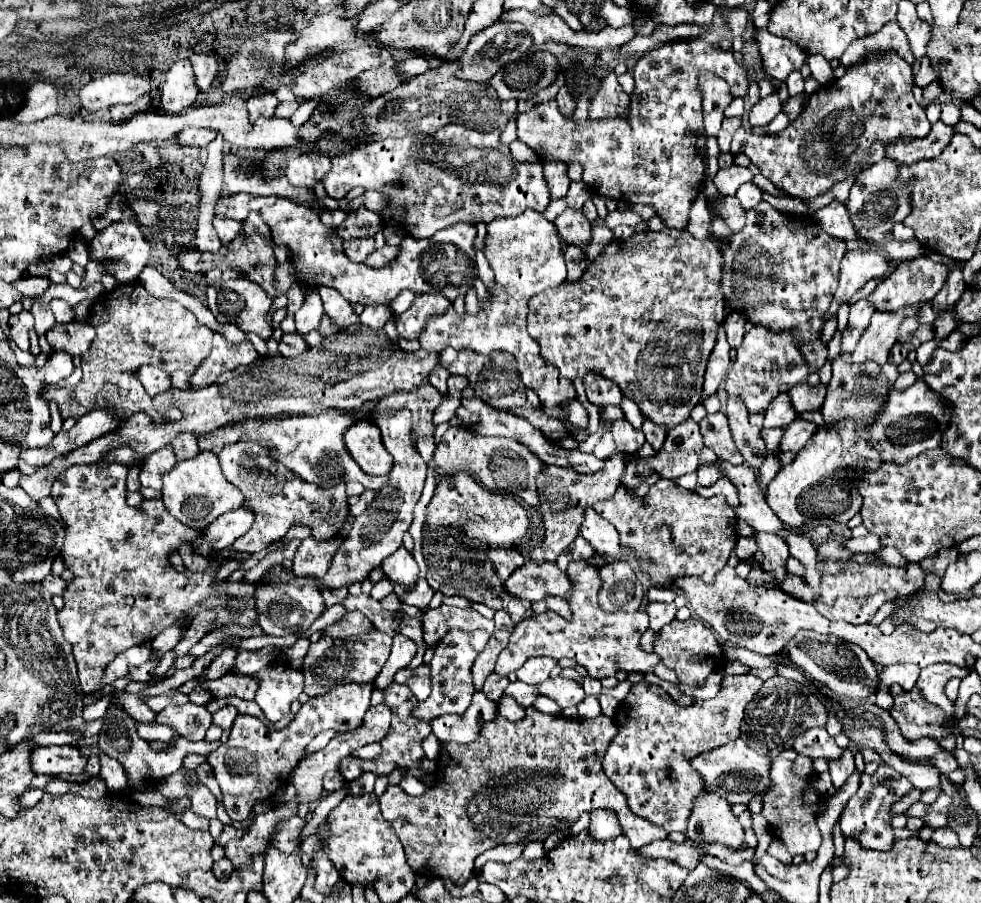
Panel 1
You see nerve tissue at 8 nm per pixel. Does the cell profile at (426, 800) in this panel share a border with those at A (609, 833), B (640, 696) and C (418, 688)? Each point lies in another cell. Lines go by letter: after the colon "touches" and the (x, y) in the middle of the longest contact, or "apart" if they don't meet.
A: touches (613, 812)
B: touches (620, 790)
C: apart

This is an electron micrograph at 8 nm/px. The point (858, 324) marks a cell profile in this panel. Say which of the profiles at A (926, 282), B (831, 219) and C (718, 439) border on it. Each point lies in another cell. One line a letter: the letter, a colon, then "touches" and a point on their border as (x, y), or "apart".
A: touches (872, 303)
B: apart
C: apart

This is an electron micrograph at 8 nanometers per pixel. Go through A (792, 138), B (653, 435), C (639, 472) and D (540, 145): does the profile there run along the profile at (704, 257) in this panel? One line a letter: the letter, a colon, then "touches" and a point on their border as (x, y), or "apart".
A: apart
B: touches (658, 423)
C: touches (679, 423)
D: touches (676, 228)

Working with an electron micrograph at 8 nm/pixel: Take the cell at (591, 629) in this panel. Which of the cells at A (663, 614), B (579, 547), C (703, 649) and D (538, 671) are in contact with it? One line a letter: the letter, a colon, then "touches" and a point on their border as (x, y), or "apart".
A: touches (647, 616)
B: touches (575, 562)
C: touches (657, 655)
D: touches (536, 656)

